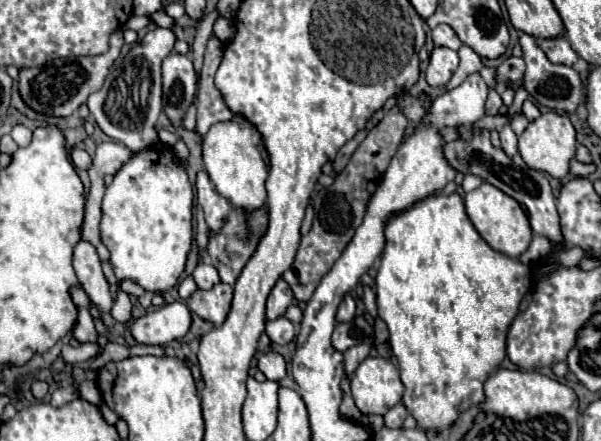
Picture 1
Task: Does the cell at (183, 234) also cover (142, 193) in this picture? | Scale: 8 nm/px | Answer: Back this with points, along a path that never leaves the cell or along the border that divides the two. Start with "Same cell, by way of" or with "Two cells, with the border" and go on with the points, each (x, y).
Same cell, by way of (164, 215)

